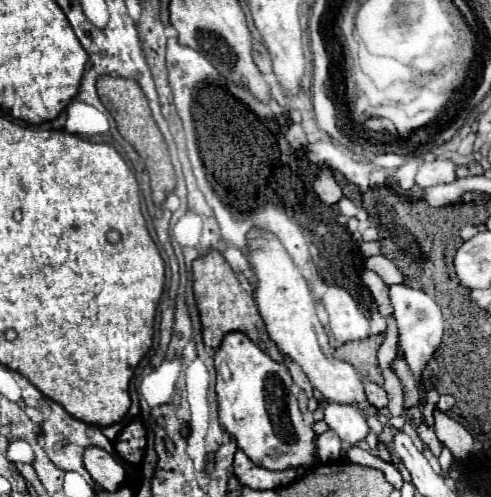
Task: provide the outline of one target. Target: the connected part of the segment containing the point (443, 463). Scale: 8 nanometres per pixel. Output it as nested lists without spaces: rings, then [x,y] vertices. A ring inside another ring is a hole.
[[[442,447],[442,455],[440,455],[440,467],[442,467],[442,477],[444,479],[448,479],[448,473],[450,473],[450,469],[452,469],[452,463],[454,463],[454,457],[452,457],[452,453],[446,449],[446,447]]]

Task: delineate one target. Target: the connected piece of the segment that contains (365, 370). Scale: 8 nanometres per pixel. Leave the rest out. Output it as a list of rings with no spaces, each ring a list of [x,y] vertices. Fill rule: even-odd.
[[[384,335],[378,337],[366,337],[362,341],[352,341],[336,347],[334,355],[346,363],[352,363],[364,377],[368,377],[374,383],[382,383],[382,373],[378,369],[376,351],[382,345]]]

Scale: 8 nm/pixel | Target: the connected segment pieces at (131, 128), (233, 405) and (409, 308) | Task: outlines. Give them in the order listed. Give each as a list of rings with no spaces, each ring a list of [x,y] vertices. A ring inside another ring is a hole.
[[[104,75],[98,79],[96,83],[100,101],[104,103],[104,107],[112,113],[112,117],[116,119],[118,131],[120,135],[138,151],[138,155],[144,159],[146,169],[150,173],[150,185],[152,185],[152,197],[156,205],[162,205],[162,201],[168,197],[168,193],[174,191],[176,185],[176,173],[174,167],[170,163],[170,155],[168,155],[168,147],[166,141],[160,133],[160,129],[156,127],[152,113],[150,113],[150,105],[146,95],[142,93],[140,85],[132,79],[124,79],[124,77],[112,77],[112,75]]]
[[[228,333],[222,345],[214,353],[214,363],[216,363],[216,395],[218,395],[218,407],[220,407],[220,425],[236,441],[238,449],[242,449],[256,465],[268,471],[286,471],[286,469],[296,469],[300,465],[312,467],[314,451],[316,451],[314,431],[310,425],[304,423],[304,417],[298,409],[298,401],[292,387],[294,383],[286,365],[272,361],[244,333]],[[270,451],[274,451],[276,455],[270,457],[268,455]]]
[[[390,285],[390,299],[394,305],[394,319],[398,323],[398,333],[400,333],[400,349],[406,355],[406,363],[414,371],[414,377],[420,379],[422,369],[434,355],[434,351],[440,345],[442,339],[442,329],[444,329],[444,317],[440,313],[440,307],[436,301],[426,295],[424,291],[410,289],[406,285]]]

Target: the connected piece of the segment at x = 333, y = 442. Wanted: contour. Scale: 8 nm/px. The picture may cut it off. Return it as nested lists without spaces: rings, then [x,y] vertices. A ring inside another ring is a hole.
[[[334,431],[318,437],[318,457],[322,463],[336,463],[340,459],[340,437]]]

